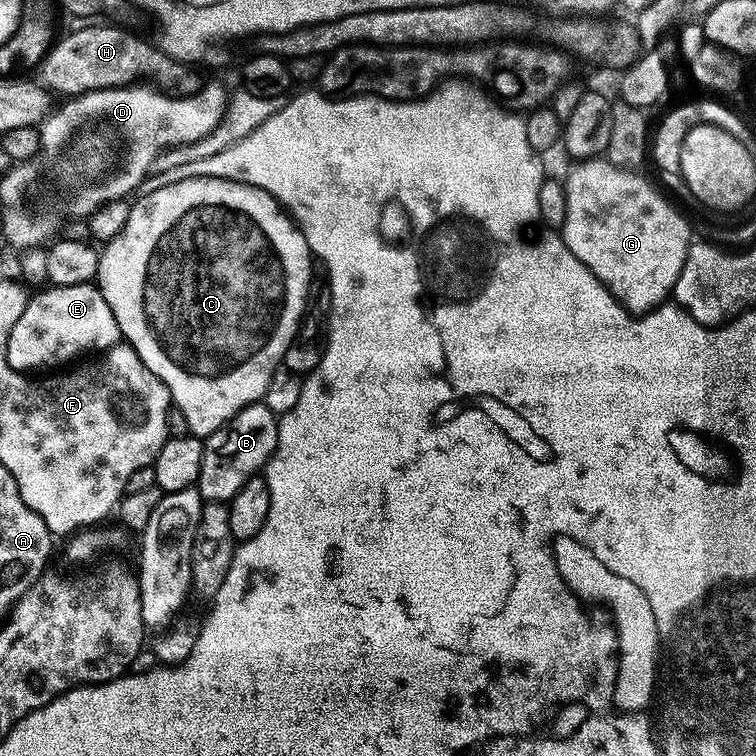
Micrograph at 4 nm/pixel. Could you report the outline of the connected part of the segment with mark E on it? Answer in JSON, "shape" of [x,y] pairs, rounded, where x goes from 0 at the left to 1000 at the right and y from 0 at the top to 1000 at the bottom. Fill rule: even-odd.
{"shape":[[[126,374],[119,376],[104,376],[103,378],[82,378],[81,381],[73,378],[60,380],[57,384],[60,386],[53,386],[41,393],[38,396],[37,403],[34,405],[34,410],[29,410],[29,415],[24,421],[24,426],[19,426],[19,437],[13,437],[13,447],[11,448],[11,481],[16,485],[21,492],[29,492],[33,495],[41,493],[41,487],[74,487],[78,488],[81,484],[78,481],[85,481],[89,476],[99,478],[102,474],[99,471],[106,471],[110,466],[116,466],[120,460],[132,460],[127,463],[142,463],[151,456],[160,454],[161,446],[159,443],[159,433],[156,431],[156,426],[151,421],[151,415],[146,410],[146,405],[140,405],[140,394],[135,394],[135,389],[132,388],[131,381],[127,380]]]}

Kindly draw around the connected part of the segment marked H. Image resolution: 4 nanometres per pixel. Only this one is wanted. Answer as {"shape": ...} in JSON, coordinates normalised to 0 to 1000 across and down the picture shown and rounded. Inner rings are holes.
{"shape":[[[122,29],[118,37],[106,37],[91,48],[81,46],[65,63],[50,86],[52,110],[65,122],[81,128],[108,127],[136,116],[168,116],[181,108],[194,108],[224,127],[254,127],[267,115],[267,104],[253,83],[231,79],[205,57],[194,58],[159,37],[147,37],[143,29]]]}

